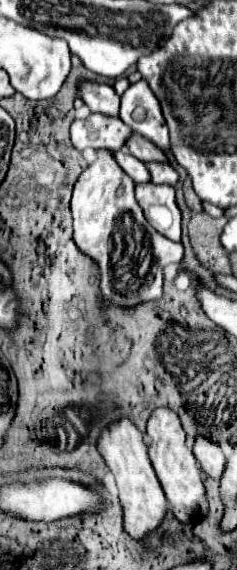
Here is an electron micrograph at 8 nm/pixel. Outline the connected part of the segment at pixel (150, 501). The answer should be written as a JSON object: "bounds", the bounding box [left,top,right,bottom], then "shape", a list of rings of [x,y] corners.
{"bounds":[97,416,167,538],"shape":[[[121,416],[115,418],[111,424],[105,426],[105,430],[99,434],[97,450],[103,456],[105,464],[115,476],[117,488],[119,488],[119,500],[125,510],[125,530],[133,538],[145,538],[151,530],[159,526],[159,522],[165,516],[167,498],[163,494],[163,488],[159,486],[159,480],[153,472],[153,466],[147,456],[147,446],[143,442],[143,432],[131,422],[131,418]]]}

